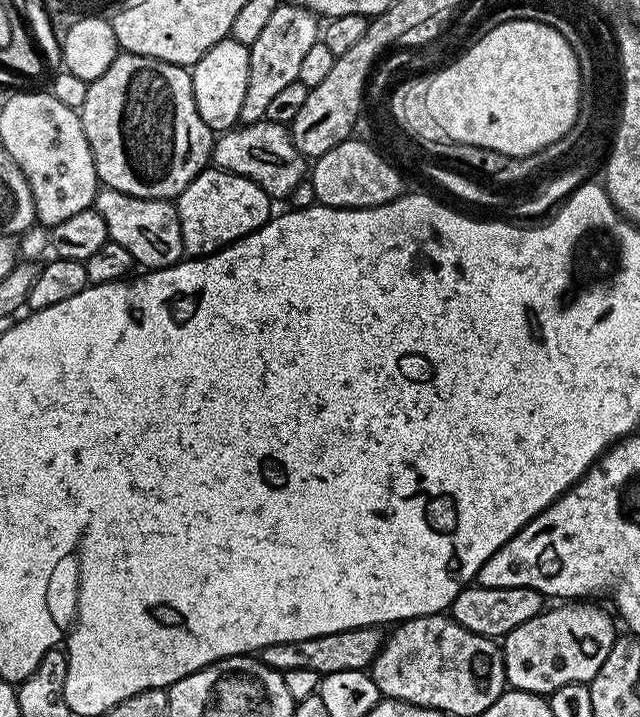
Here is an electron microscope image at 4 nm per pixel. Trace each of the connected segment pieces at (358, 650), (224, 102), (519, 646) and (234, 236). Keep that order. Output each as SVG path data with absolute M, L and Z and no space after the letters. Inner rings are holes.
M351 628L334 634L322 634L318 638L306 638L298 642L274 642L260 649L258 659L276 672L286 673L290 670L314 670L320 676L338 674L338 670L358 670L363 672L371 669L374 658L384 645L385 637L380 636L381 629Z
M234 39L220 40L203 56L197 64L191 65L194 102L202 122L213 133L223 134L237 127L245 97L248 76L249 45L240 44Z
M564 602L556 607L560 608L549 607L503 637L504 678L509 689L551 694L567 684L588 684L596 677L598 670L602 670L602 662L606 662L606 654L610 654L618 635L611 618L602 609L595 608L592 602Z
M209 166L199 172L174 201L182 230L182 246L189 257L199 258L219 252L254 230L258 230L273 215L273 201L250 178Z

